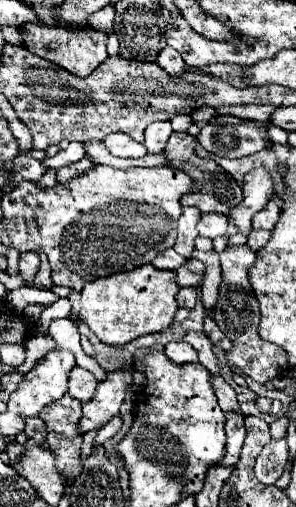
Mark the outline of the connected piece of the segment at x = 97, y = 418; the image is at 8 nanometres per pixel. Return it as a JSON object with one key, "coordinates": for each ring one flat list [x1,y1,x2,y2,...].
{"coordinates":[[135,368,117,370,107,374,107,378,97,386,97,396,89,404,83,404,83,416,77,424,81,434,91,430,101,430,113,416,119,414,125,392,131,384,131,374]]}

